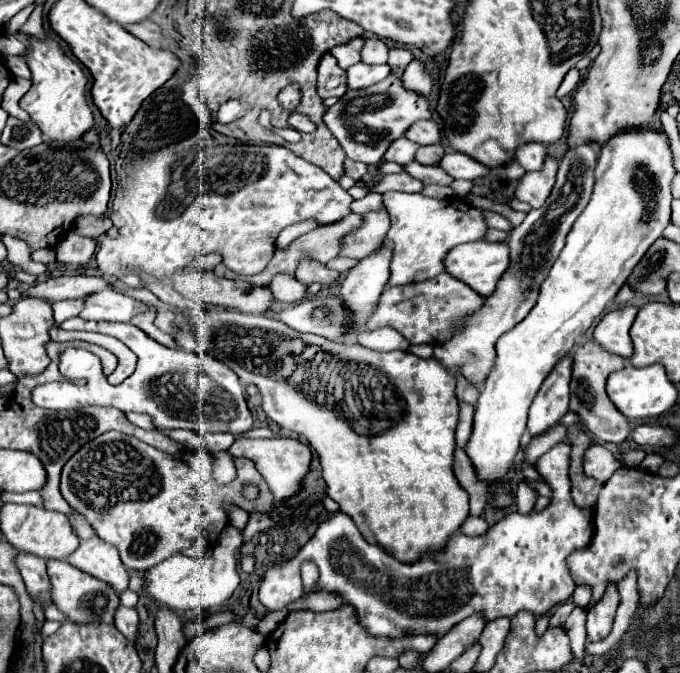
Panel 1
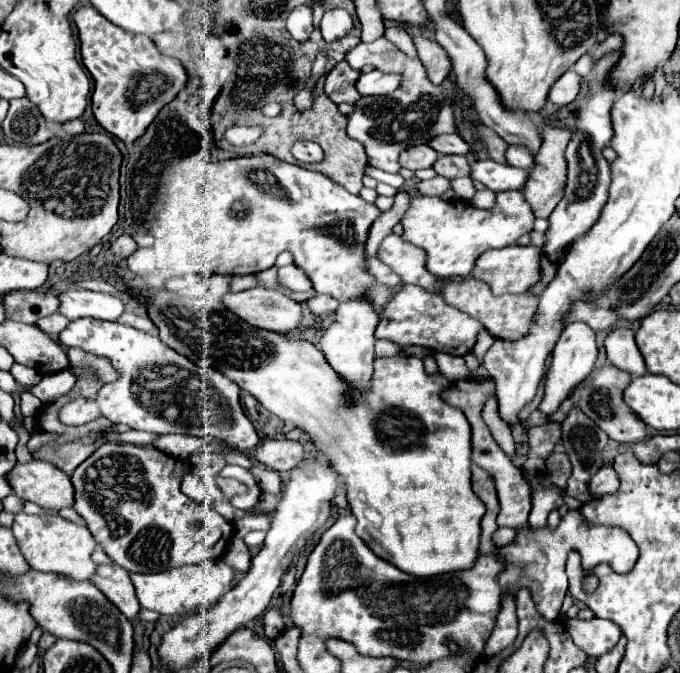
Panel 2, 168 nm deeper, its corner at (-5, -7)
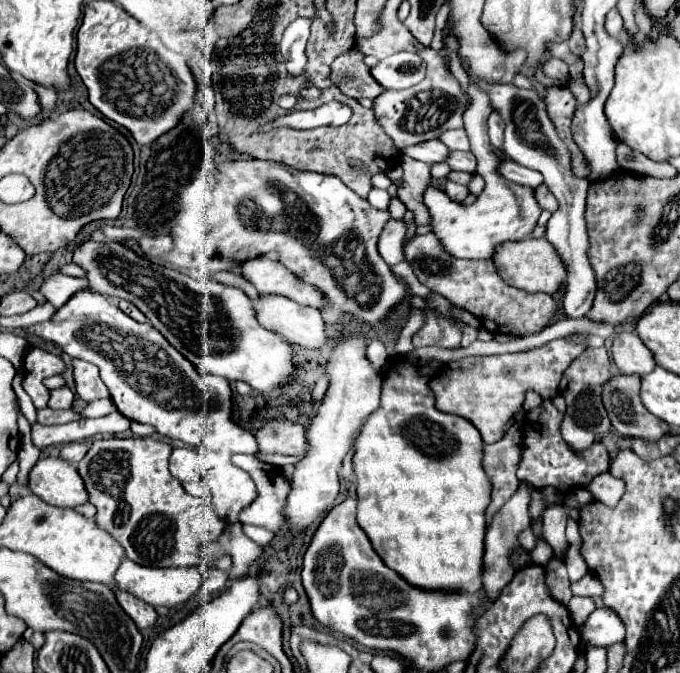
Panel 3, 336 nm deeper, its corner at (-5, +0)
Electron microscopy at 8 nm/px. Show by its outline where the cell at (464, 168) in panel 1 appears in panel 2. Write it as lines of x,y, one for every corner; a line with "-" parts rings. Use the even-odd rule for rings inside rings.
478,159
472,163
472,181
484,183
492,191
508,191
508,189
522,189
526,179
528,179
526,169
510,167
510,165
500,165
492,159

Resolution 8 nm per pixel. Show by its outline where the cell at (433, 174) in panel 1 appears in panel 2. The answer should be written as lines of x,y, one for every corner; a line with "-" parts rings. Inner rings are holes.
462,177
462,179
450,179
450,183
452,183
452,191
456,193
458,199
470,201
470,199
474,197
474,193
476,193
476,189
474,189
472,181
468,181
468,177

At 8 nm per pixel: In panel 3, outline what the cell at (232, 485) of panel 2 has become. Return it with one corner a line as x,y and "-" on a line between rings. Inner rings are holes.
86,288
84,292
76,292
50,320
20,328
20,332
52,342
72,358
98,364
112,402
128,420
150,424
160,436
206,448
212,456
218,454
220,460
214,460
212,470
202,470
202,478
208,480
214,510
222,520
238,522
240,512
256,500
254,480
248,474
238,474
238,468
230,460
234,452
256,454
258,444
252,432
226,422
232,404
228,380
222,376
202,376
154,326
132,320
114,300

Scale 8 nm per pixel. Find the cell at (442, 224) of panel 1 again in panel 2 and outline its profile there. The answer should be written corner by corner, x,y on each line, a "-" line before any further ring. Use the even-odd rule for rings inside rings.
522,191
496,193
496,207
482,211
468,201
442,201
440,197
412,197
408,211
402,217
402,239
426,251
426,269
436,277
470,275
474,261
488,249
514,245
516,239
528,233
534,225
534,213

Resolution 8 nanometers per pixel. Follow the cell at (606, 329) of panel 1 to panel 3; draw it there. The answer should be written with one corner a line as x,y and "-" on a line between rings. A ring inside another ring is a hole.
616,334
612,346
612,358
620,374
638,374
644,376
656,368
652,352
644,346
638,334

